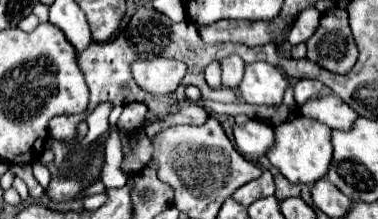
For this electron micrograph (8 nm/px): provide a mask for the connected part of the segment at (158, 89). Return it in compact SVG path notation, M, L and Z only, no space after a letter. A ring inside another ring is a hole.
M152 59L132 63L132 77L140 89L152 95L168 95L178 89L182 77L186 75L186 65L174 59Z

